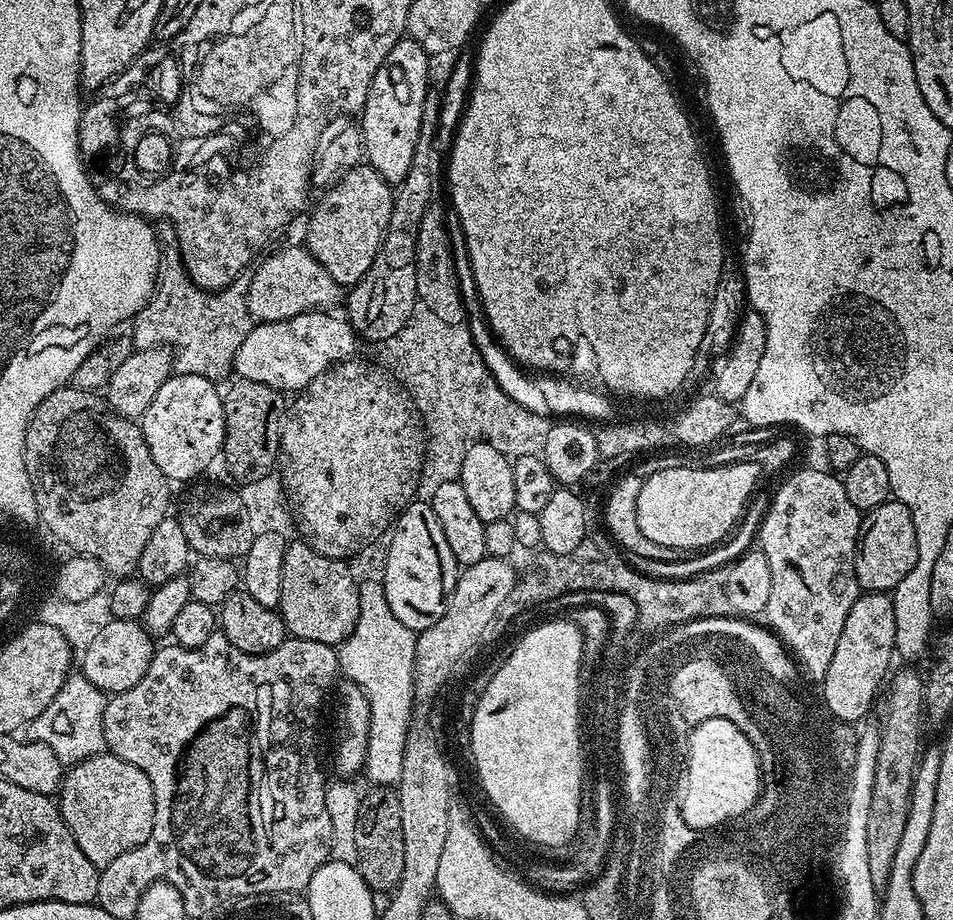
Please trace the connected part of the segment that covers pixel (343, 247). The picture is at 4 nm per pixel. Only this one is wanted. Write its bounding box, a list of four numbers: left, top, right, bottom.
[306,162,394,286]

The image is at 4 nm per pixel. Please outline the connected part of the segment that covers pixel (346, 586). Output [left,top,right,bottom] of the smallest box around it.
[278,542,360,646]

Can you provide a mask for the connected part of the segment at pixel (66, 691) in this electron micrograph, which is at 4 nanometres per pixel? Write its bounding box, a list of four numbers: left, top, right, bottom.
[28,674,106,766]

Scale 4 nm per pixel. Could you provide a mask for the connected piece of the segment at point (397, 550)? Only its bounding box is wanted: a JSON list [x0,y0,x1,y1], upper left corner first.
[382,503,458,634]

